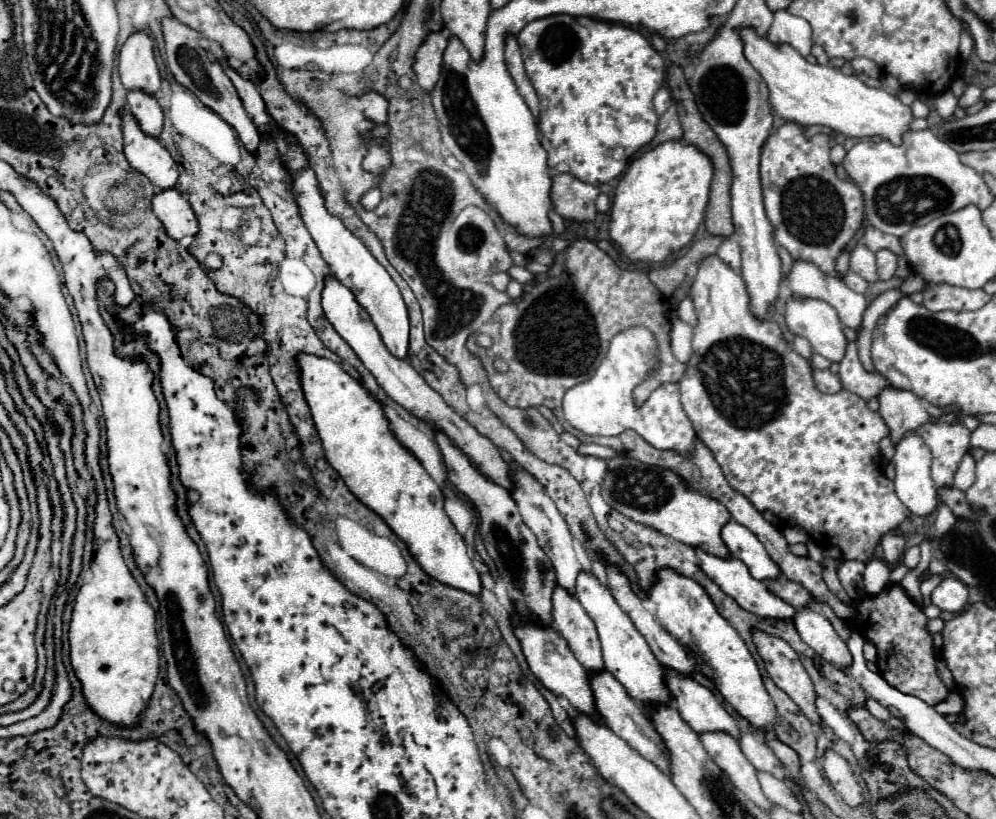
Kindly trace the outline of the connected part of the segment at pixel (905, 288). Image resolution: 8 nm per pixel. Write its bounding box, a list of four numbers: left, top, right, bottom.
[900,274,924,296]

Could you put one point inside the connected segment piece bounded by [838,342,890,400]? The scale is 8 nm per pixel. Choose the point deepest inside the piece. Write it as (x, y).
(867, 385)

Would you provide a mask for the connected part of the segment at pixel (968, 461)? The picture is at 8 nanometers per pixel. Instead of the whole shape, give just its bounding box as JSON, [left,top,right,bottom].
[954,452,976,490]

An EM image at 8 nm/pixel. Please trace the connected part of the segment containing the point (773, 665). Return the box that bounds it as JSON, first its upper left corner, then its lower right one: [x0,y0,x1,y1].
[752,628,820,724]

